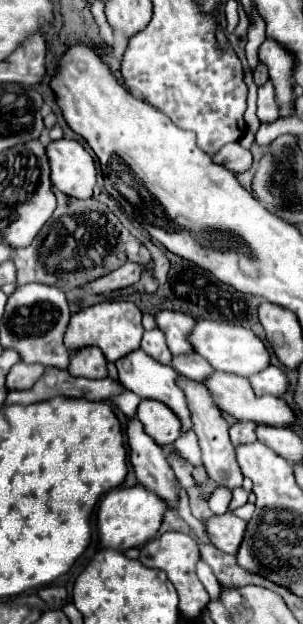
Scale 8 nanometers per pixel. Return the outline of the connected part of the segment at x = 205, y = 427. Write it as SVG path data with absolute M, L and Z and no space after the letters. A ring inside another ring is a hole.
M178 376L178 386L186 392L186 400L188 400L188 408L192 412L194 432L198 434L198 440L200 440L202 464L204 464L206 472L210 472L210 476L214 476L214 480L218 480L218 484L222 484L226 488L242 486L242 472L236 462L234 446L230 444L230 438L228 438L228 422L222 418L222 412L218 410L214 400L210 400L210 392L206 392L206 388L202 388L200 382L182 380L182 376Z

